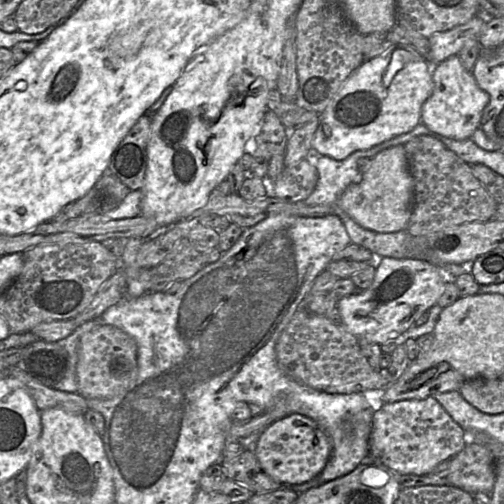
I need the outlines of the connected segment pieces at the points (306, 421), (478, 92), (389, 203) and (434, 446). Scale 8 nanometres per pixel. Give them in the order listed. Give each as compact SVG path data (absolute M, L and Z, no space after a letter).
M292 413L261 432L254 452L266 474L283 486L292 486L313 479L323 470L331 453L331 441L313 419Z
M458 55L432 65L433 92L421 109L421 122L432 132L444 137L463 140L471 139L474 131L480 127L482 111L489 103L490 96L482 90L472 72L461 64Z
M402 144L384 149L372 157L359 183L349 185L337 205L360 226L379 233L406 230L414 199L414 181Z
M434 397L407 399L383 403L374 410L368 446L371 459L382 463L393 473L427 475L438 463L451 459L464 448L465 430L450 417Z

